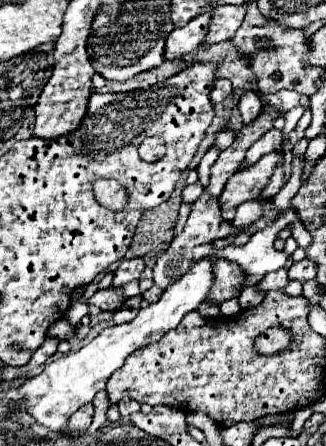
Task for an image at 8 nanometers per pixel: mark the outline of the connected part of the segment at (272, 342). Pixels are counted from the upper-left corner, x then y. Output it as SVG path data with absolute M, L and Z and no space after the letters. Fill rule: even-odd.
M272 328L272 330L266 330L264 334L260 334L254 342L256 346L256 352L260 354L280 354L280 350L288 350L288 344L292 340L292 334L288 334L288 330L282 330L282 328Z

